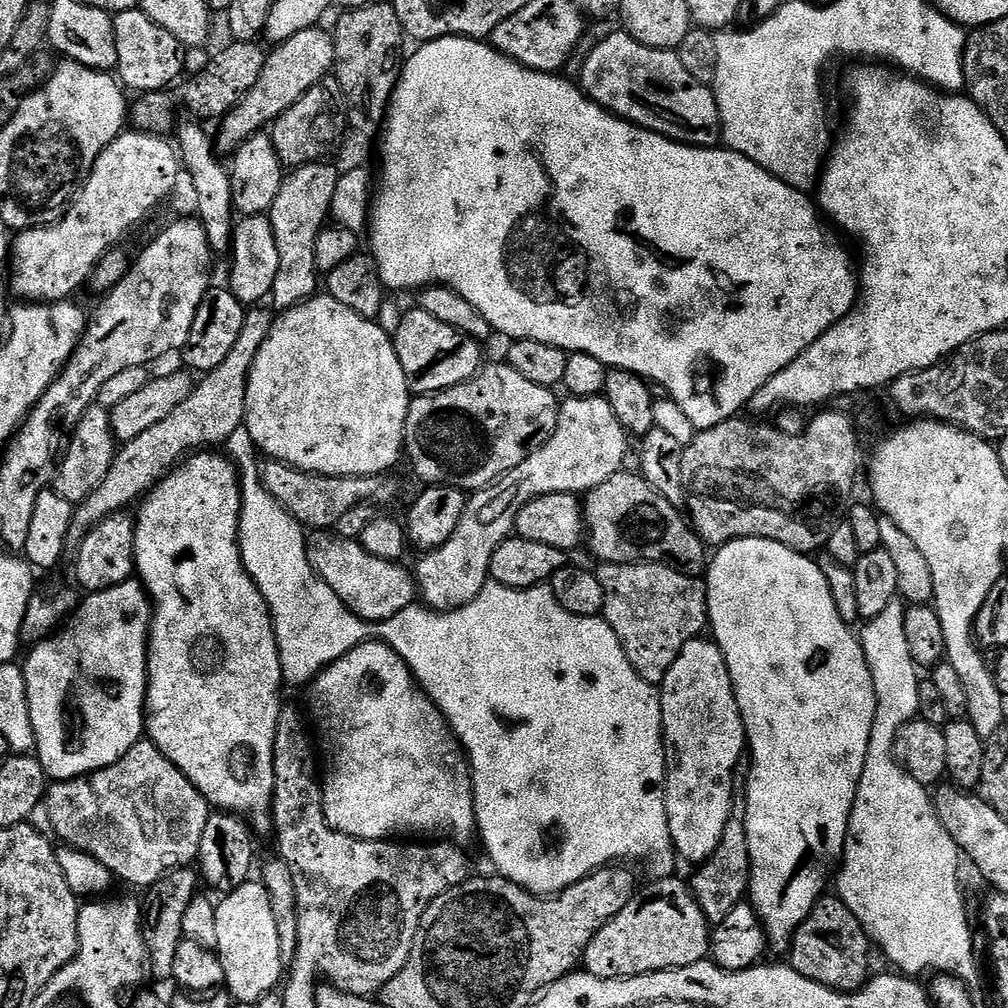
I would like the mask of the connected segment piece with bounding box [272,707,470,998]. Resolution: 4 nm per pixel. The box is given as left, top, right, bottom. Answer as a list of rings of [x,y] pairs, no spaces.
[[[288,707],[281,711],[280,727],[276,730],[276,788],[272,803],[274,828],[277,833],[280,831],[279,855],[292,868],[296,887],[298,950],[294,967],[304,976],[325,976],[325,981],[351,996],[375,997],[406,966],[420,919],[430,902],[469,879],[465,849],[452,842],[362,840],[333,830],[324,814],[317,749],[312,749],[303,718]]]

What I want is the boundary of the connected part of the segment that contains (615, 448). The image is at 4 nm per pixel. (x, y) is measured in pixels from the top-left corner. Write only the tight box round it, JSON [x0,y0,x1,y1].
[414,395,629,612]

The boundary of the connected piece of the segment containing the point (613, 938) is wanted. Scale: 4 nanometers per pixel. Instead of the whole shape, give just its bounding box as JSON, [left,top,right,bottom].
[583,878,712,980]

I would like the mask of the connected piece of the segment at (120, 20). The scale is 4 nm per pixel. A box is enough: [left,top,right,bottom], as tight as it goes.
[112,7,186,94]

